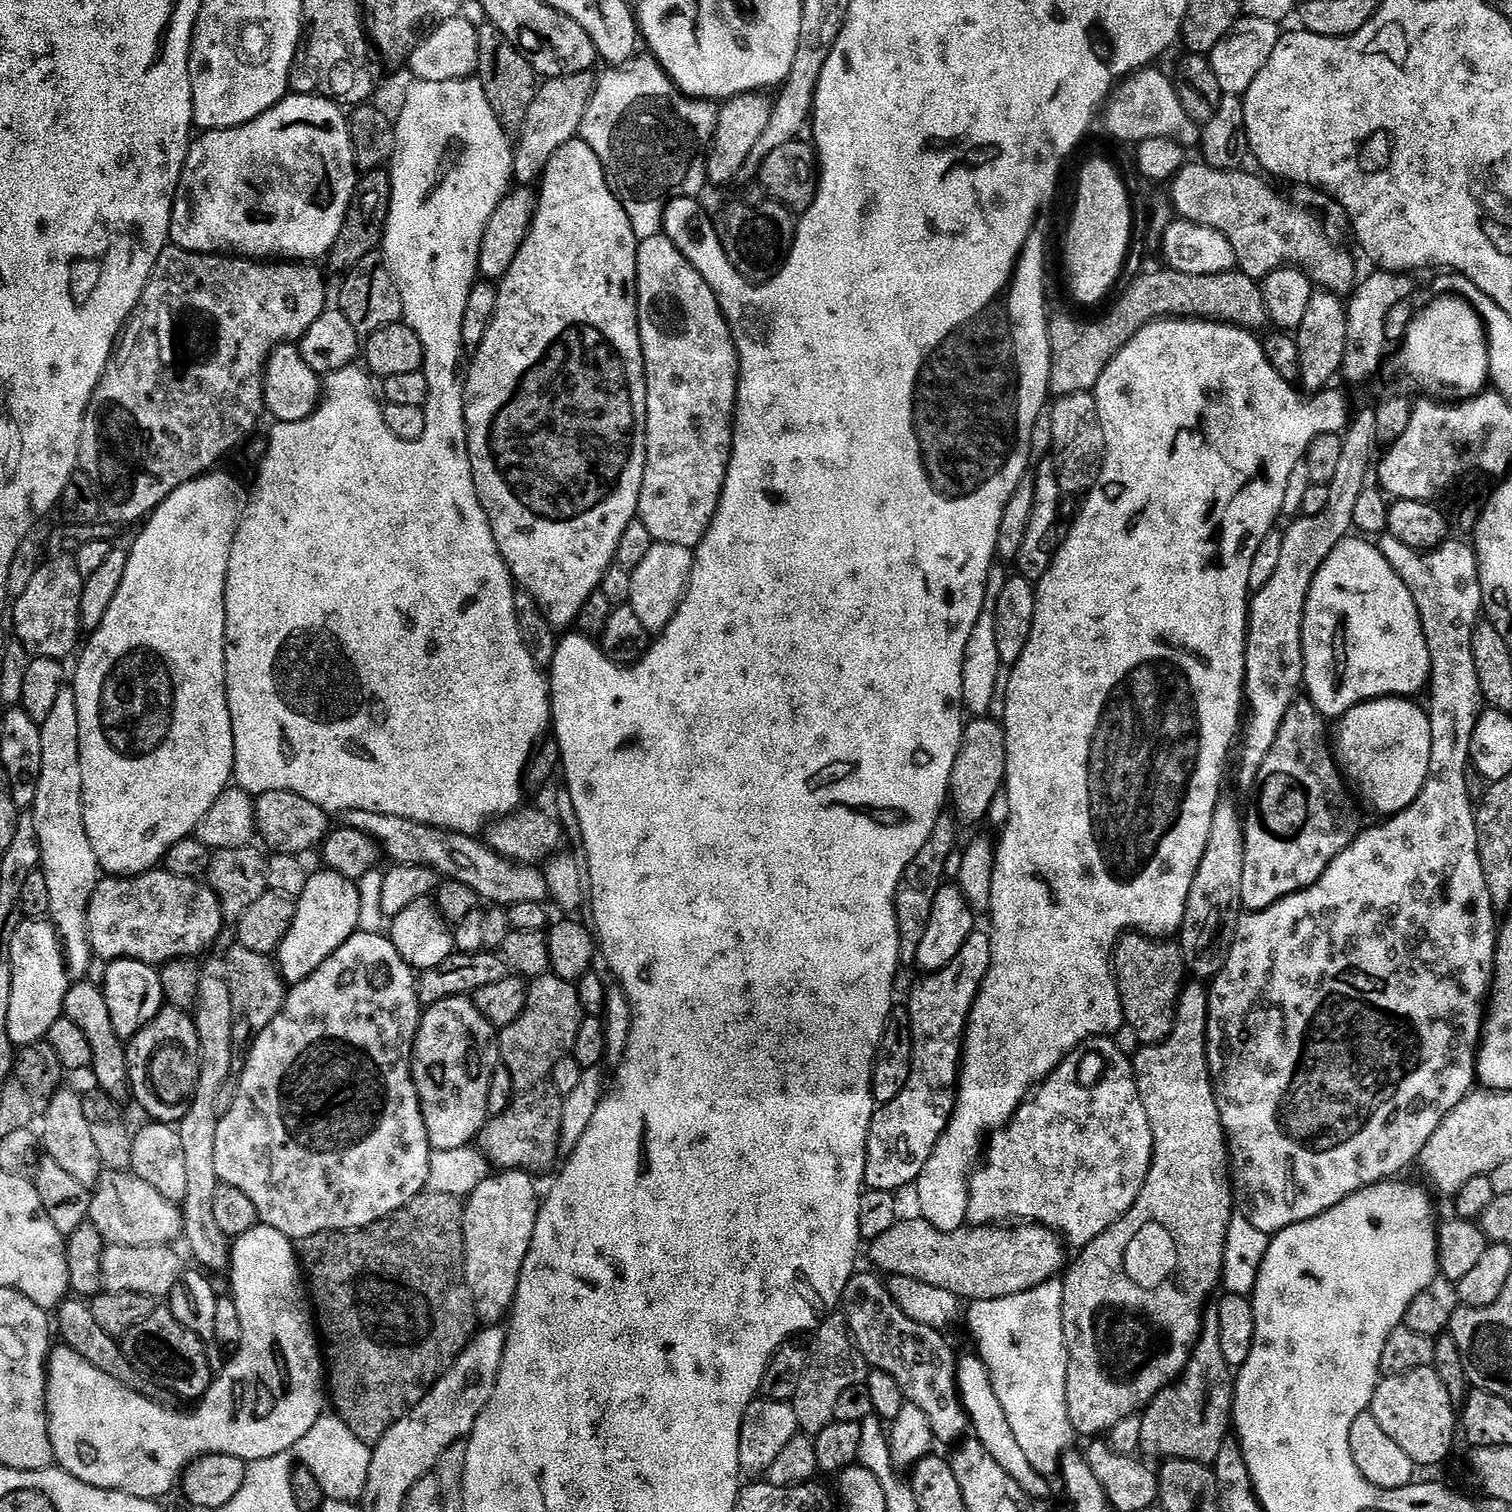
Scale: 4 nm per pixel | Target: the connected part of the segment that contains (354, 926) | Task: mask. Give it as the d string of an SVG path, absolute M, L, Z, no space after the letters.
M321 870L313 871L306 882L306 890L295 901L293 926L281 940L278 949L278 967L289 985L305 980L338 946L342 946L361 927L360 892L357 881L342 874Z

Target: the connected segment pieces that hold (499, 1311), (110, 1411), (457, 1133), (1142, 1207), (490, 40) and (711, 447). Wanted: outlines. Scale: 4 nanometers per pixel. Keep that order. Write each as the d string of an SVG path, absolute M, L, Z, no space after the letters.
M500 1170L496 1174L485 1175L464 1205L464 1280L472 1291L481 1325L496 1324L509 1315L541 1206L535 1179L529 1173Z
M56 1346L51 1349L46 1365L46 1387L48 1390L48 1429L50 1430L50 1438L56 1455L55 1463L64 1471L95 1488L125 1492L134 1498L142 1498L143 1500L159 1501L160 1496L166 1495L172 1487L174 1489L177 1487L185 1468L179 1465L178 1448L182 1437L174 1427L173 1412L171 1413L168 1409L162 1408L156 1400L148 1400L144 1396L139 1396L138 1393L130 1391L114 1378L110 1378L110 1374L102 1374L102 1370L98 1370L98 1366L90 1366L90 1362L86 1362L86 1358L82 1358L82 1354L70 1350L67 1346Z
M466 996L427 1005L421 1015L412 1050L412 1081L418 1090L428 1140L437 1153L459 1153L459 1148L476 1140L488 1123L487 1098L498 1064L497 1037L497 1029L478 1014L475 999Z
M1200 1010L1200 1012L1184 1012L1181 1011L1176 1018L1176 1025L1172 1028L1172 1033L1166 1037L1160 1044L1150 1044L1139 1049L1141 1052L1134 1056L1134 1067L1136 1070L1136 1085L1138 1086L1138 1094L1142 1098L1142 1102L1146 1106L1146 1118L1150 1118L1150 1130L1154 1138L1154 1146L1152 1147L1152 1169L1148 1172L1146 1182L1142 1186L1142 1194L1138 1194L1138 1198L1134 1202L1134 1206L1130 1206L1128 1213L1122 1217L1118 1222L1110 1225L1104 1233L1098 1238L1094 1238L1094 1242L1090 1242L1079 1253L1080 1256L1076 1261L1071 1264L1067 1269L1066 1275L1063 1277L1064 1284L1064 1301L1062 1302L1062 1318L1064 1319L1064 1336L1065 1346L1068 1349L1068 1377L1066 1378L1066 1398L1068 1399L1068 1417L1072 1420L1072 1426L1076 1429L1077 1433L1084 1434L1084 1432L1104 1432L1107 1428L1112 1428L1115 1424L1123 1422L1127 1416L1132 1416L1139 1413L1141 1410L1148 1407L1156 1395L1163 1390L1163 1388L1171 1388L1177 1383L1184 1375L1184 1369L1188 1367L1188 1363L1192 1361L1192 1354L1196 1350L1196 1344L1199 1342L1202 1333L1205 1331L1204 1325L1204 1307L1208 1304L1208 1299L1212 1296L1212 1291L1217 1287L1221 1287L1223 1274L1223 1252L1226 1250L1227 1228L1232 1225L1232 1216L1234 1213L1234 1197L1232 1194L1232 1181L1230 1179L1230 1157L1228 1155L1228 1142L1226 1133L1222 1127L1222 1118L1220 1111L1216 1105L1216 1092L1212 1089L1212 1075L1208 1069L1208 1014L1207 1011Z
M490 22L476 24L478 34L478 78L486 90L486 98L505 129L515 129L526 118L530 102L538 87L536 71L526 62L524 55Z
M653 234L645 236L639 241L636 249L636 309L638 310L638 326L640 327L640 341L644 351L644 377L646 378L646 422L644 423L644 445L646 446L646 462L644 463L644 477L640 491L640 510L638 519L645 524L657 544L673 544L695 549L697 544L708 533L712 525L714 514L720 505L720 495L726 482L728 463L732 457L732 425L736 415L736 391L740 381L740 356L736 353L736 343L732 341L732 332L724 320L724 312L720 308L714 290L694 270L694 266L687 260L671 235L660 236Z

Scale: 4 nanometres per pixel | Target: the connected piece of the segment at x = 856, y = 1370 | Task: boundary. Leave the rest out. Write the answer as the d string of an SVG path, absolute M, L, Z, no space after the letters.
M828 1322L815 1329L812 1338L812 1349L809 1347L806 1352L808 1361L802 1370L798 1390L794 1390L790 1403L794 1410L794 1418L798 1418L799 1431L803 1435L815 1438L833 1422L834 1405L839 1396L845 1390L850 1390L850 1386L867 1381L870 1366L856 1349L847 1327L835 1328Z

